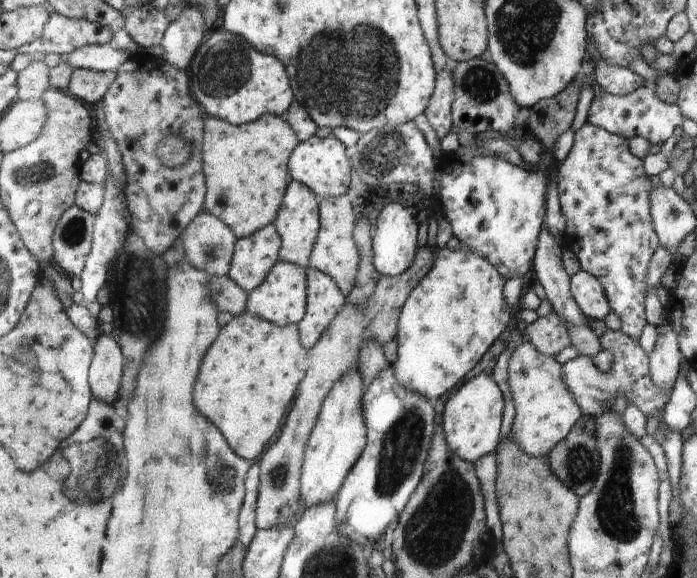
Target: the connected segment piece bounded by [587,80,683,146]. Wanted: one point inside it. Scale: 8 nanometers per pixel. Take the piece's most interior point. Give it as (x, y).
(641, 113)

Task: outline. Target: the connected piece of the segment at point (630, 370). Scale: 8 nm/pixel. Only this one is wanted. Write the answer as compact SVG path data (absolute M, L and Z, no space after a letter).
M608 329L604 334L604 342L609 344L609 349L614 354L614 362L611 368L602 372L594 365L590 356L580 355L563 364L563 374L568 387L571 388L583 415L600 418L600 414L608 414L612 410L616 398L620 395L626 400L626 406L636 406L644 418L654 417L661 422L663 420L664 406L668 402L669 395L664 394L651 378L650 356L640 346L639 338L632 338L621 330Z

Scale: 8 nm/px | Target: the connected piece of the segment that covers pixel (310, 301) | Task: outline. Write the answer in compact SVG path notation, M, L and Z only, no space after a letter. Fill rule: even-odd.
M305 267L307 276L307 312L299 322L299 334L304 334L304 346L314 348L319 338L347 302L340 286L331 275Z

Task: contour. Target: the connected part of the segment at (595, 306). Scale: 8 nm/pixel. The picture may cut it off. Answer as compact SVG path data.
M580 269L571 276L571 291L580 310L590 319L603 320L611 310L604 287L592 274Z

